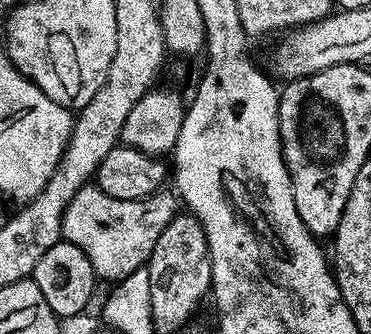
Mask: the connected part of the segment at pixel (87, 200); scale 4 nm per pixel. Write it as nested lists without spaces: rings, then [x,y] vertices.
[[[89,185],[83,187],[65,209],[63,238],[88,254],[92,268],[101,280],[119,281],[134,273],[134,269],[145,266],[154,249],[150,223],[160,223],[160,215],[169,215],[171,219],[166,219],[164,223],[170,225],[178,213],[174,206],[178,199],[171,190],[161,189],[148,199],[152,207],[112,207],[112,197],[107,196],[100,187]]]

